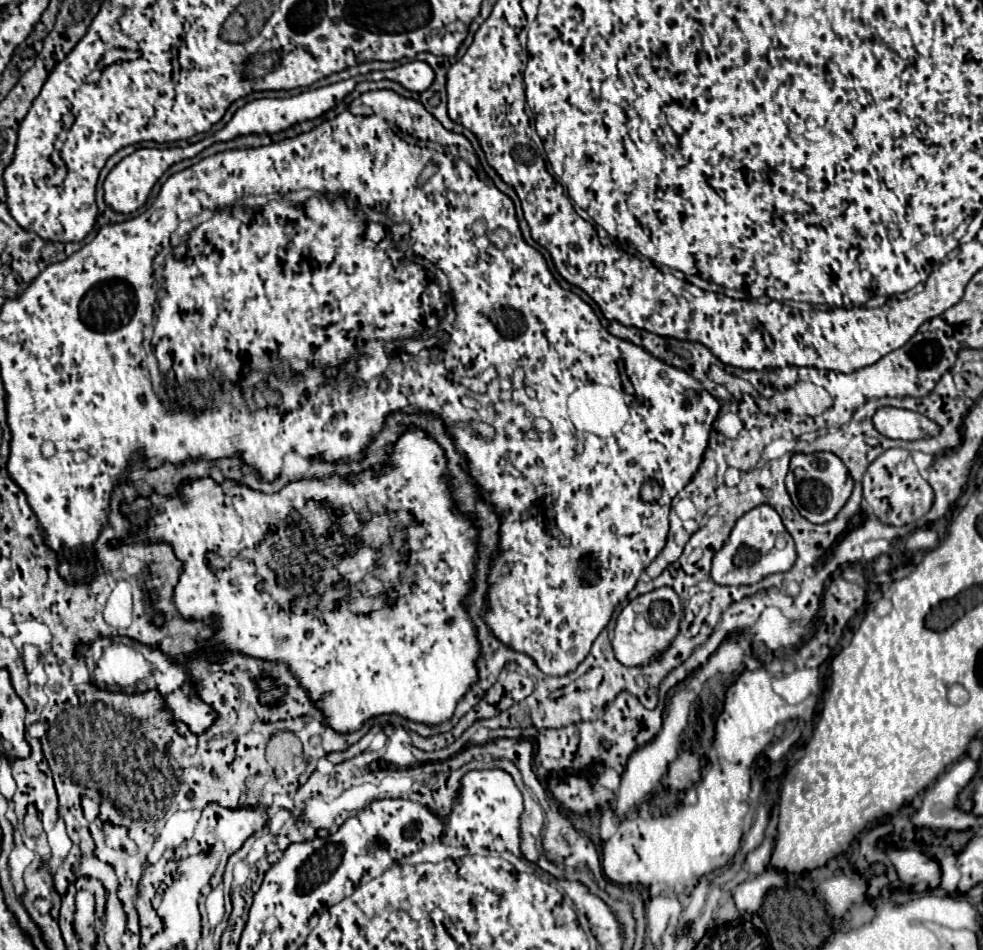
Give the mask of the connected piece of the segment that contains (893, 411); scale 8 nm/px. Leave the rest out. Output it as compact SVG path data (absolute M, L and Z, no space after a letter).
M880 407L874 417L874 427L880 435L888 439L902 439L902 441L916 441L924 437L932 437L938 433L938 425L928 417L896 407Z

